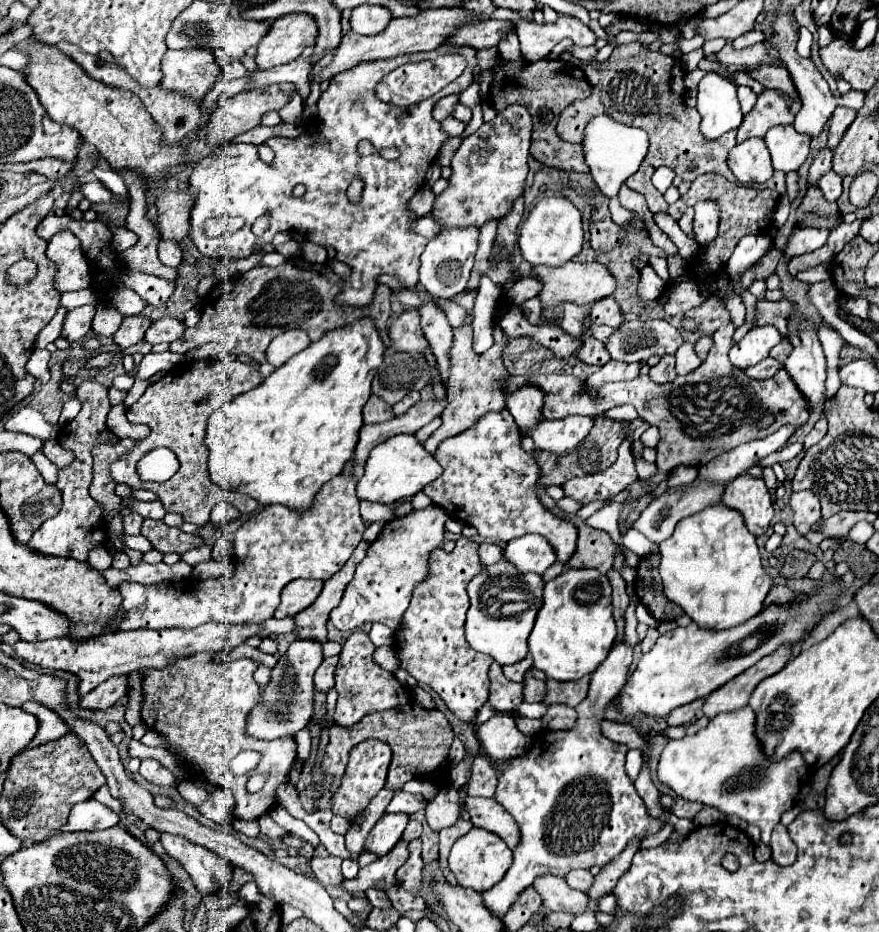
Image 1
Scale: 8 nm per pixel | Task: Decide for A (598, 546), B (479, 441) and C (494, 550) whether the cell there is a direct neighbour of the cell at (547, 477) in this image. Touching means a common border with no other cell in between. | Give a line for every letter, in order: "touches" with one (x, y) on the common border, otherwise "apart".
A: apart
B: touches (538, 466)
C: apart

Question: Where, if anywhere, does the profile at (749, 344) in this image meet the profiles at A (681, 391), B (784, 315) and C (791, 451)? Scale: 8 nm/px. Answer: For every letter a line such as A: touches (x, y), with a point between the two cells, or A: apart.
A: touches (730, 359)
B: touches (771, 325)
C: apart

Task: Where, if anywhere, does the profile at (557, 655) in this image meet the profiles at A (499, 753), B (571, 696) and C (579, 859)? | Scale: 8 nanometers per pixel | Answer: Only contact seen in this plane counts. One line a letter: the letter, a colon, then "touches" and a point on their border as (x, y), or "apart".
A: apart
B: touches (568, 680)
C: touches (604, 659)

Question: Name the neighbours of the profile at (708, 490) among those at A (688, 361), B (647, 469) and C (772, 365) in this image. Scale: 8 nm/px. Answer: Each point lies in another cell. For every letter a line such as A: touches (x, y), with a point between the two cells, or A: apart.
A: apart
B: apart
C: apart

